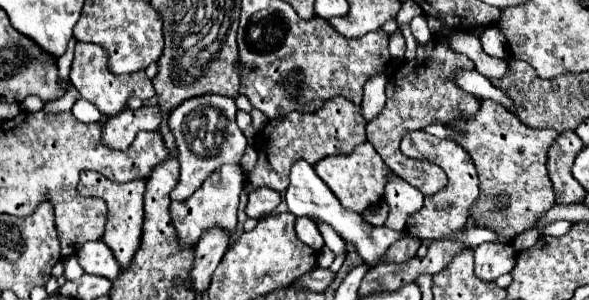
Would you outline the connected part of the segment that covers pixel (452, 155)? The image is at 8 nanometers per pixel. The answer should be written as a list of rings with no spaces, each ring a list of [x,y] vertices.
[[[414,130],[414,132],[406,134],[402,138],[400,150],[406,158],[426,158],[432,164],[438,164],[448,176],[448,184],[440,192],[436,192],[432,196],[424,196],[422,210],[408,216],[404,232],[414,238],[424,240],[424,238],[442,238],[442,236],[448,236],[448,234],[460,230],[468,220],[468,208],[472,206],[474,198],[478,198],[478,172],[474,168],[472,158],[456,142],[452,142],[448,138],[440,140],[436,136],[426,134],[424,130]]]

